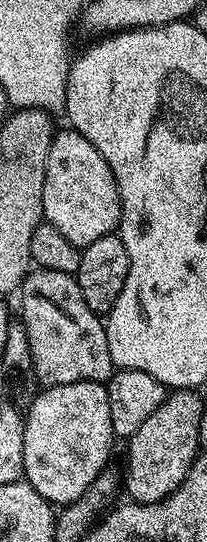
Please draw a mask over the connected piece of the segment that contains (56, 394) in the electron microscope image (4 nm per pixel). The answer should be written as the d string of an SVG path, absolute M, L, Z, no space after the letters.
M78 382L40 389L31 407L25 410L23 423L23 478L45 501L62 508L76 502L97 480L102 470L108 469L111 442L116 441L113 424L109 420L109 396L102 382Z

